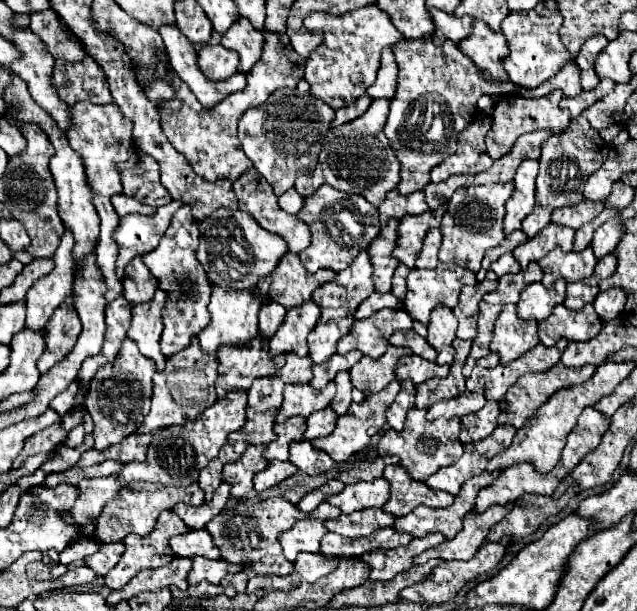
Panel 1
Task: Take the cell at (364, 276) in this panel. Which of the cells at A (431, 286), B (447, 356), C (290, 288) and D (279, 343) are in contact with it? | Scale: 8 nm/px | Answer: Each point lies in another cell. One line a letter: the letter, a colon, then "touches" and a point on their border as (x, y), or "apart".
A: apart
B: apart
C: touches (323, 284)
D: touches (315, 324)

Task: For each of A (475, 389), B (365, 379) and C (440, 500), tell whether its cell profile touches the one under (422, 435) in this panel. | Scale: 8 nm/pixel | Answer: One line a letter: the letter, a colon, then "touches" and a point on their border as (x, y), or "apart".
A: touches (440, 417)
B: apart
C: touches (410, 474)

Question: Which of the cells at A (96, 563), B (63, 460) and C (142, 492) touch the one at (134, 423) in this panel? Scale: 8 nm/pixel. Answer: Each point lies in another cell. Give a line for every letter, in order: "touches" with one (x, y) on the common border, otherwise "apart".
A: apart
B: touches (93, 440)
C: apart

